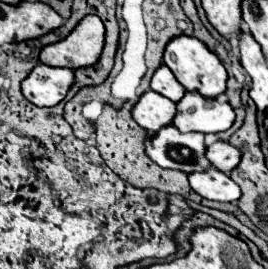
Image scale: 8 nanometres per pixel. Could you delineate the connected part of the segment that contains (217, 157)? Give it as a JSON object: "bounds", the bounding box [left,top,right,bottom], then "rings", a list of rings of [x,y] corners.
{"bounds":[205,140,241,172],"rings":[[[221,140],[207,146],[205,156],[221,172],[231,172],[241,160],[241,152],[235,146],[231,146],[229,142],[221,142]]]}

